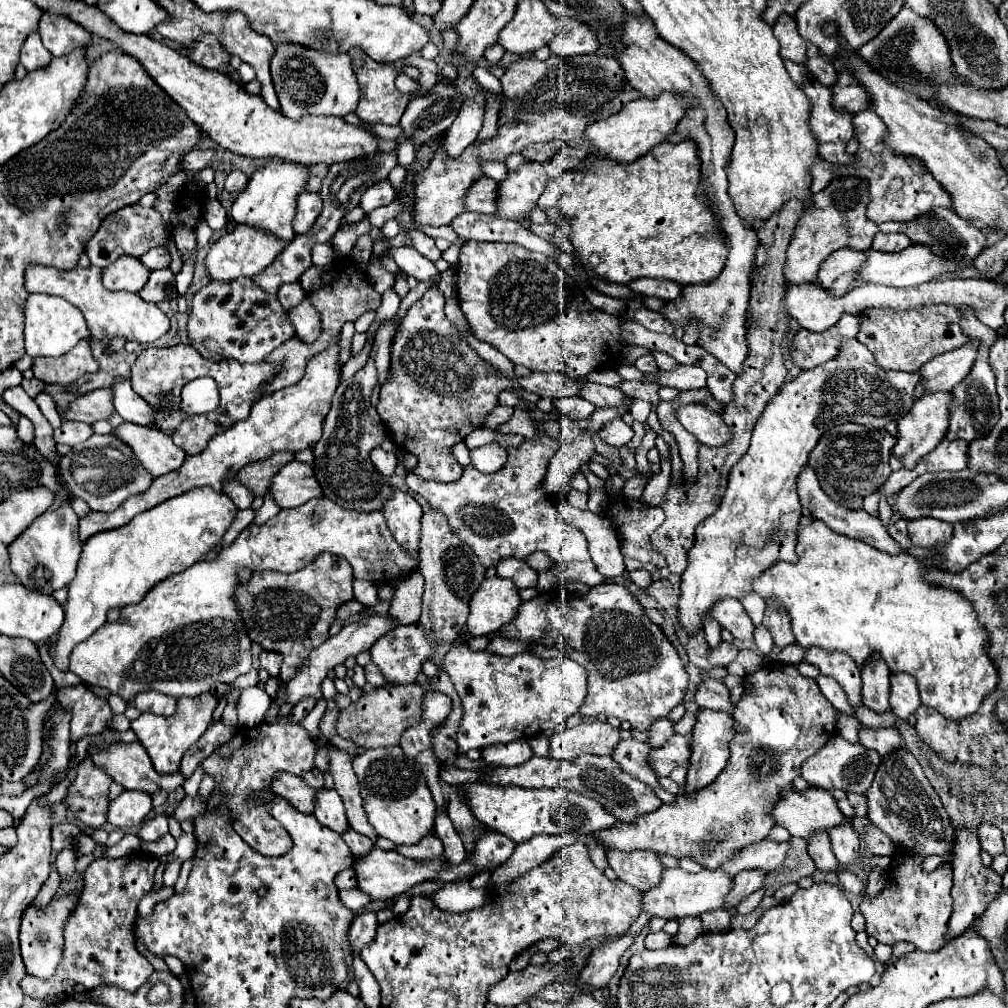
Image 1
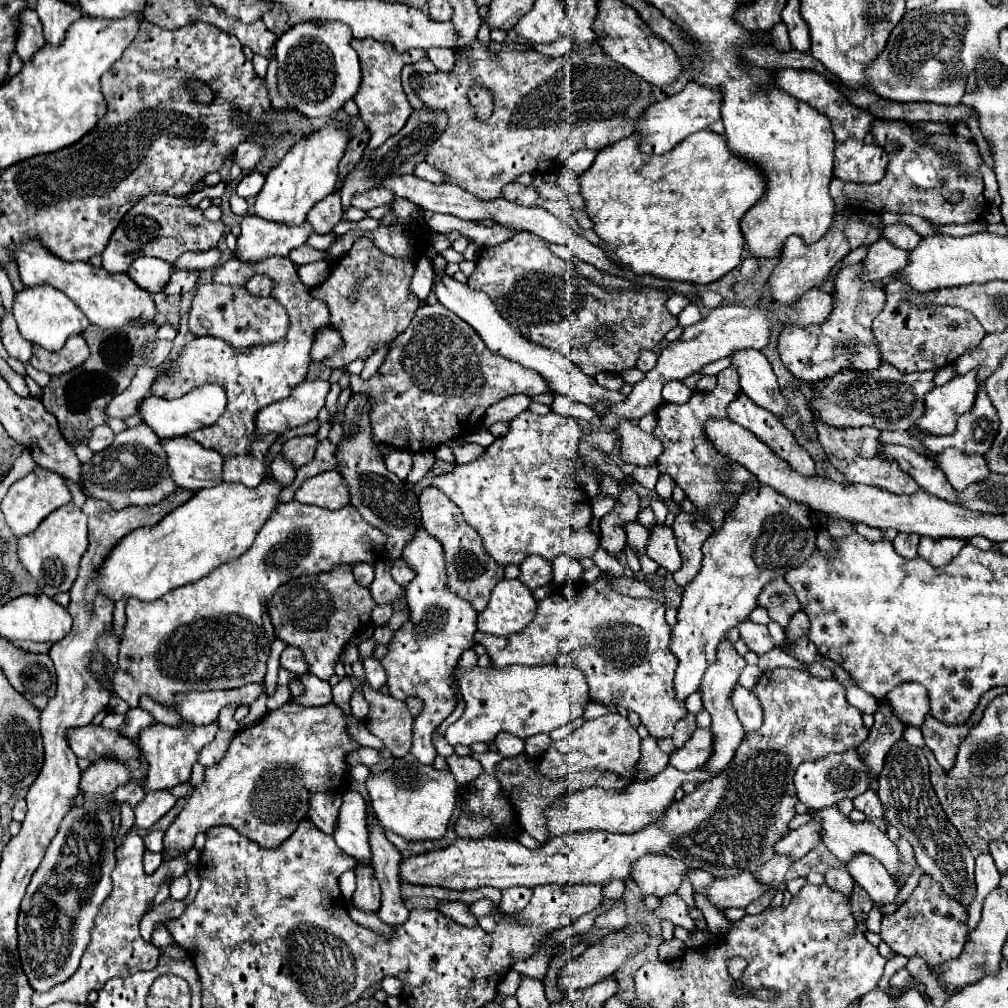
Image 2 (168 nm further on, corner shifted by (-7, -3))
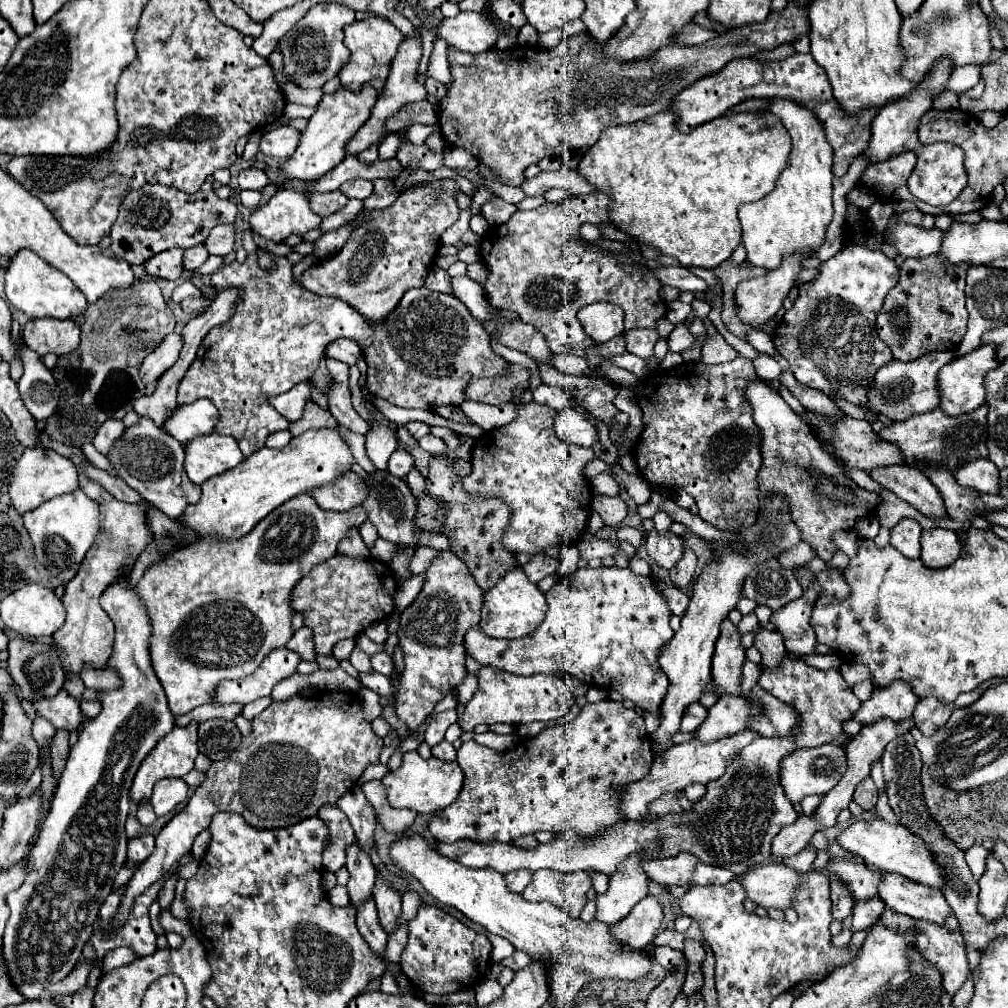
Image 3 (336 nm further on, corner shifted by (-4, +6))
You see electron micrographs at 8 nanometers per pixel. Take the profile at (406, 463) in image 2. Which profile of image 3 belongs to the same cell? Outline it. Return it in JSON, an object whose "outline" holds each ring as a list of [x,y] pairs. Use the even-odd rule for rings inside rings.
{"outline":[[[395,451],[389,459],[389,473],[405,479],[409,469],[413,469],[413,457],[407,451]]]}

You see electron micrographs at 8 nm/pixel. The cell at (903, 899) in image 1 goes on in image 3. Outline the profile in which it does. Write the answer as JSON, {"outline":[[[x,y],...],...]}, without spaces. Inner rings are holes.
{"outline":[[[885,909],[883,911],[885,915],[885,923],[889,927],[897,927],[897,929],[909,929],[911,927],[917,927],[917,949],[921,951],[923,957],[927,957],[931,963],[937,965],[937,969],[941,971],[943,975],[943,989],[953,997],[957,993],[957,989],[965,983],[965,979],[969,977],[969,961],[967,961],[967,953],[965,953],[965,943],[963,943],[963,937],[961,937],[961,931],[959,931],[959,923],[955,917],[949,917],[949,921],[945,925],[935,925],[935,923],[927,923],[927,921],[915,921],[915,919],[907,919],[905,915],[899,915],[895,911],[889,911]]]}

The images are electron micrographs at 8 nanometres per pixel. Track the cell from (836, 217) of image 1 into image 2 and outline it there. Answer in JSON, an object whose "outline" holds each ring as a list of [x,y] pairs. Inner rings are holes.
{"outline":[[[842,208],[836,212],[836,218],[834,218],[834,224],[830,226],[830,230],[814,244],[804,244],[802,238],[796,238],[796,236],[788,236],[786,242],[784,242],[784,254],[778,262],[778,266],[774,268],[772,276],[770,276],[770,294],[776,302],[784,302],[784,304],[792,304],[796,302],[806,290],[814,288],[814,286],[820,286],[824,280],[828,280],[830,276],[830,270],[836,266],[836,262],[840,262],[848,252],[860,248],[860,246],[868,246],[868,244],[874,244],[876,240],[882,238],[882,228],[889,224],[906,224],[912,226],[920,236],[932,236],[934,234],[934,226],[926,220],[920,220],[918,216],[912,216],[910,214],[882,214],[882,222],[878,226],[870,224],[864,220],[864,216],[854,210],[854,208]]]}

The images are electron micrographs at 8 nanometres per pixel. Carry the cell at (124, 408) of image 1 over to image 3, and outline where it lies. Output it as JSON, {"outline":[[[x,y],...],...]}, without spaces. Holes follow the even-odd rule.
{"outline":[[[197,399],[195,403],[179,405],[165,423],[165,431],[185,445],[201,435],[213,433],[217,417],[219,413],[209,399]]]}

